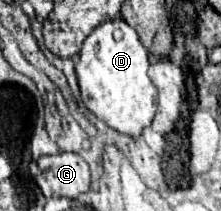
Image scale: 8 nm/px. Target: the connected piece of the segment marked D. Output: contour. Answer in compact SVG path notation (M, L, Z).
M119 16L107 20L85 38L75 64L81 100L113 130L127 136L139 136L141 130L151 124L157 110L157 88L151 82L147 68L149 52L139 42L137 32Z

